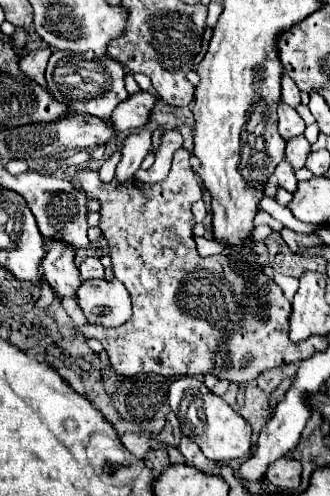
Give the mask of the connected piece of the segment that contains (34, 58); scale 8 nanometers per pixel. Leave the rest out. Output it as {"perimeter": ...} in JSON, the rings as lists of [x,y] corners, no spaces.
{"perimeter":[[[40,49],[40,51],[30,51],[22,61],[20,61],[20,71],[30,77],[32,81],[36,81],[38,85],[46,87],[46,79],[44,79],[44,69],[46,63],[50,59],[52,51],[50,49]]]}

